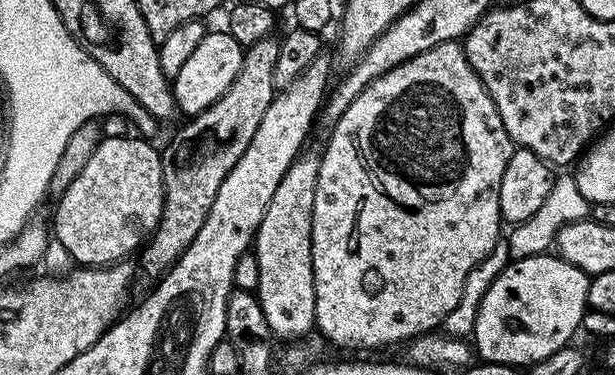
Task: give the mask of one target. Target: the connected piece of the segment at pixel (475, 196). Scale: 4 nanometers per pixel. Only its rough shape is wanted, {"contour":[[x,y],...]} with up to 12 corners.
{"contour":[[464,45],[332,123],[316,329],[405,344],[497,246],[515,149]]}

